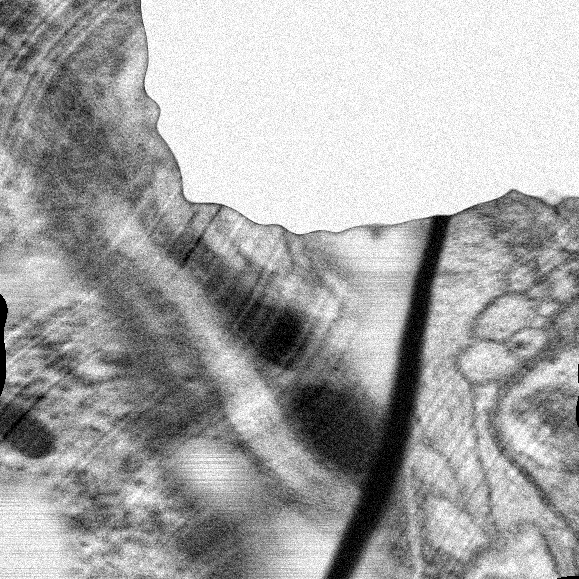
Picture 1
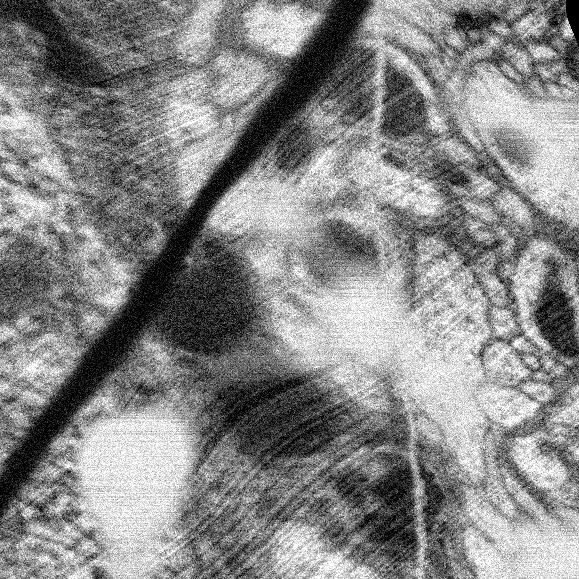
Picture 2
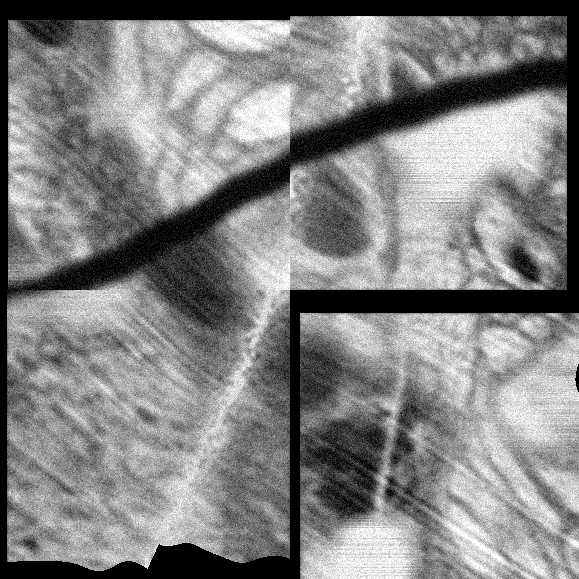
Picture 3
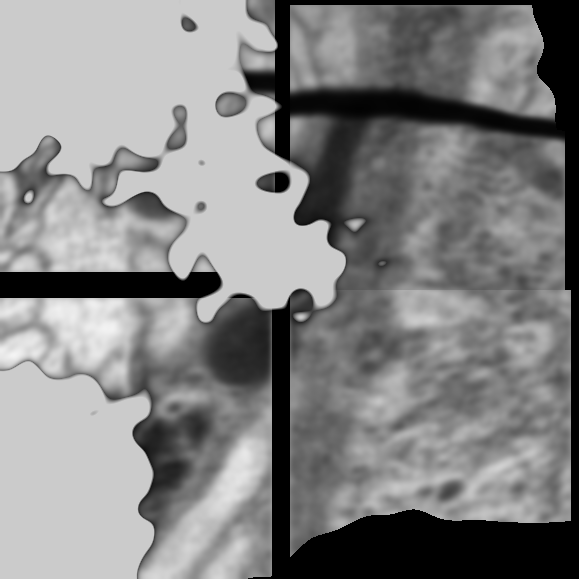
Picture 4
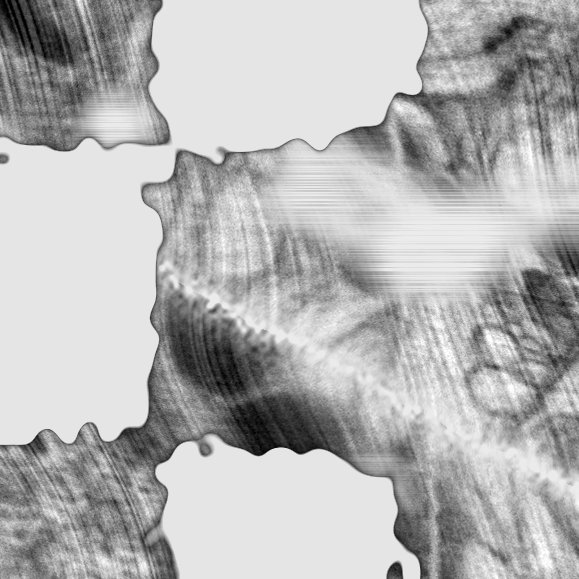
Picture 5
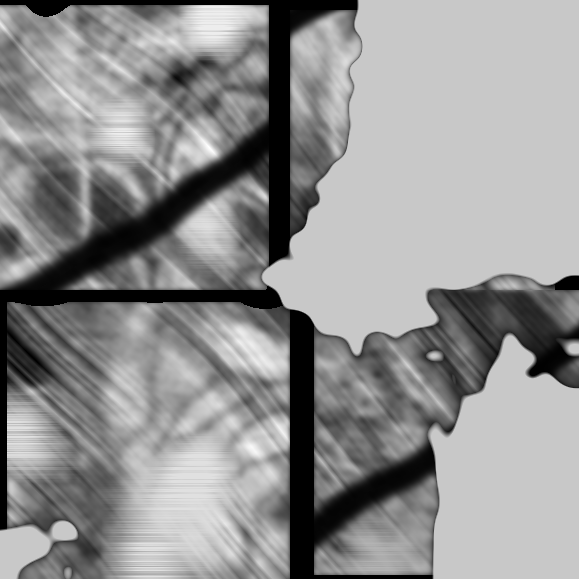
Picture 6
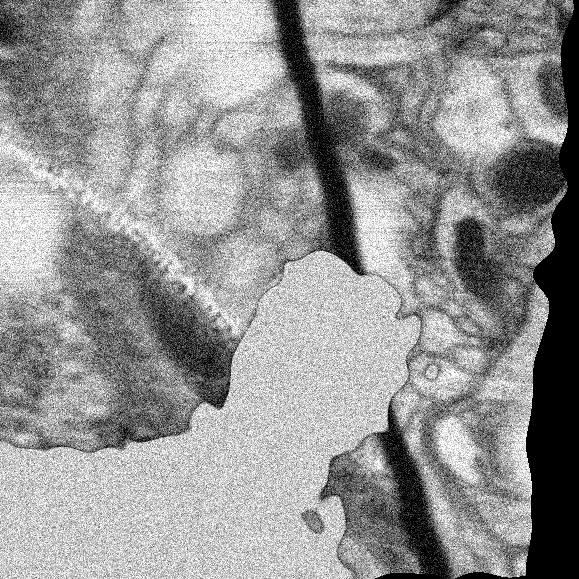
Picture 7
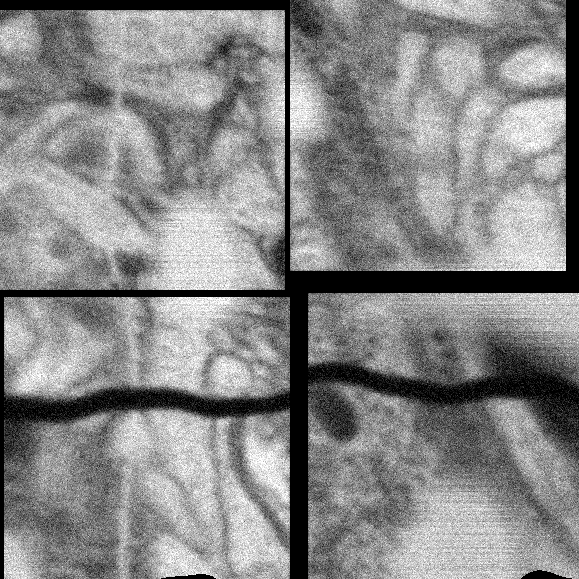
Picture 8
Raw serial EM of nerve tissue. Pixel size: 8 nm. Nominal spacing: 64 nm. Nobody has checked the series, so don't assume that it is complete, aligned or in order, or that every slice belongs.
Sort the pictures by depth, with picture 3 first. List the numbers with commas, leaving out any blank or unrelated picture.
3, 6, 2, 4, 7, 5, 8, 1

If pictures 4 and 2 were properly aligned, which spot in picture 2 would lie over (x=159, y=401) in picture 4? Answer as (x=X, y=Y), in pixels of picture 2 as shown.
(x=386, y=461)

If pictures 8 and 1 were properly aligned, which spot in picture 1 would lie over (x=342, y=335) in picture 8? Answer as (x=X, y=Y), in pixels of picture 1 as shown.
(x=39, y=321)

